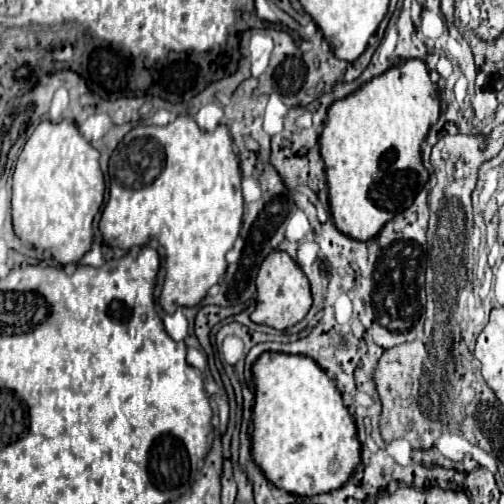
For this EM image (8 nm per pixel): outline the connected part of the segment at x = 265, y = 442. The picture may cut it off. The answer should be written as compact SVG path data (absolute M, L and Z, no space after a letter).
M263 353L253 365L253 459L265 477L293 495L319 495L343 487L361 463L357 425L335 381L309 357Z

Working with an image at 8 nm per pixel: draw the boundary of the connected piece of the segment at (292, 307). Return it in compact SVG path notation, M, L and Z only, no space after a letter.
M273 251L261 265L257 275L257 309L251 315L253 323L269 325L279 331L303 321L311 309L311 287L301 267L285 251Z

